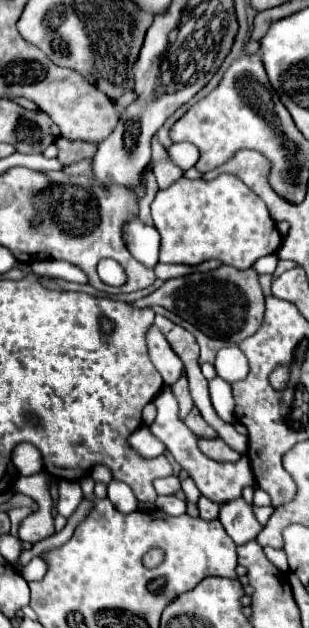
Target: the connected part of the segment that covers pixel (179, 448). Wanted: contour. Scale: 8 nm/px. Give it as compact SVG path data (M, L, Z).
M165 386L155 396L153 402L157 406L157 418L149 426L151 432L165 444L165 448L171 452L171 456L177 460L177 464L181 464L181 470L187 472L187 476L195 482L203 496L207 496L209 500L213 500L217 504L227 504L227 502L231 502L235 498L241 498L243 488L255 486L253 470L251 470L251 464L249 464L249 458L247 456L241 456L241 460L237 460L237 462L215 462L215 460L207 458L197 448L197 436L177 416L177 402L175 402L169 386Z

